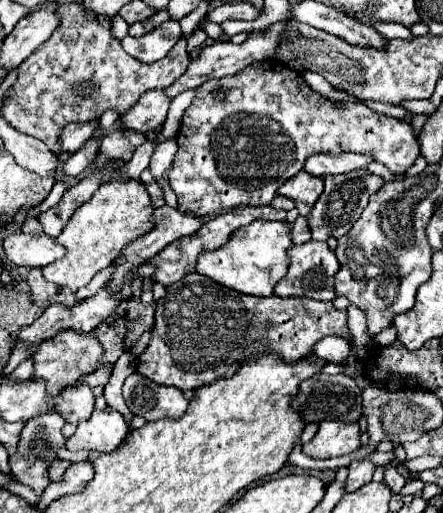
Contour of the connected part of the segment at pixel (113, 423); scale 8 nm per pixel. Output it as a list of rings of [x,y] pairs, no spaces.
[[[105,407],[103,411],[93,411],[91,419],[81,421],[77,425],[75,435],[67,439],[65,447],[73,453],[81,449],[113,453],[127,439],[127,435],[129,435],[129,427],[123,415],[117,409]]]

